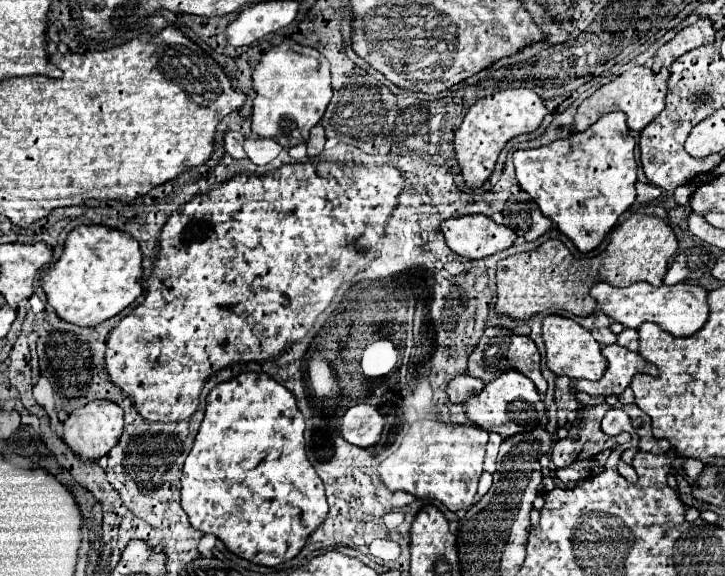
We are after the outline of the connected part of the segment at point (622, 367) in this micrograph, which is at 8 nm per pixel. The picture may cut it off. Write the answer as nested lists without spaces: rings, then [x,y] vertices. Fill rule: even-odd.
[[[621,345],[603,347],[603,357],[609,361],[609,367],[599,381],[575,381],[575,389],[587,395],[621,395],[625,387],[629,387],[633,375],[649,373],[653,377],[659,375],[657,367],[645,361],[639,353],[629,351]]]

